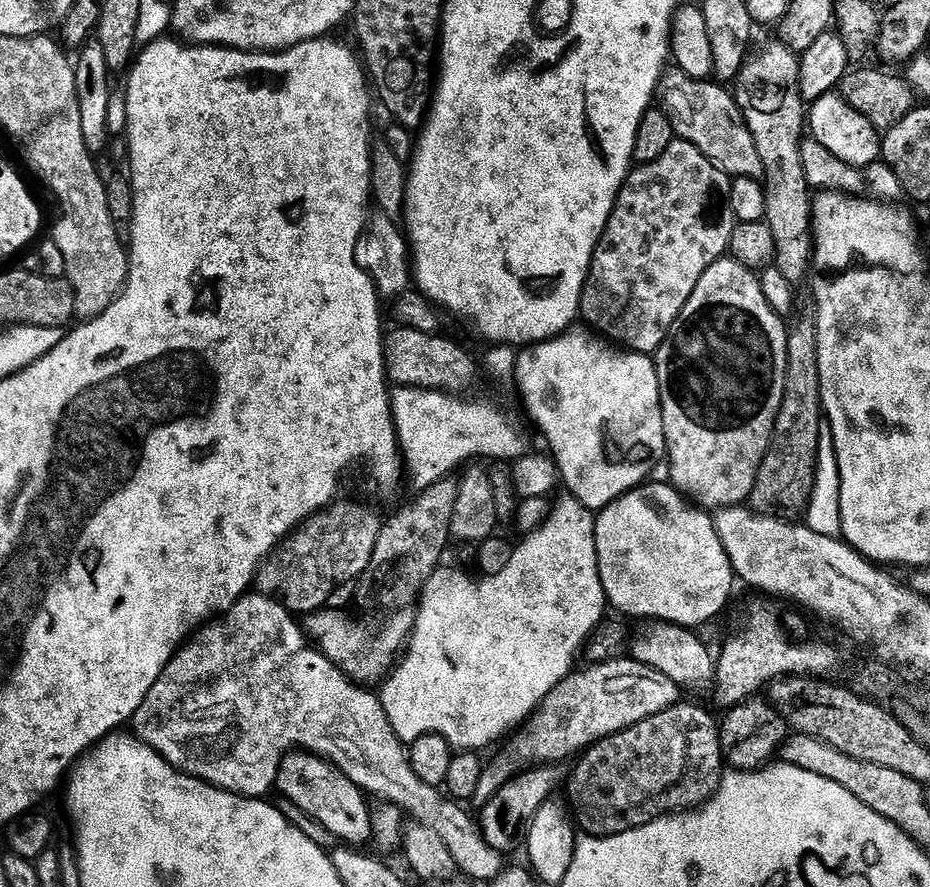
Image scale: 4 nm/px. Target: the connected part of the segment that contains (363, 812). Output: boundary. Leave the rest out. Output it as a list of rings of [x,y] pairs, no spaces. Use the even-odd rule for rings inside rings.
[[[311,754],[301,755],[293,755],[281,765],[275,785],[279,795],[298,806],[298,809],[320,824],[337,841],[348,846],[368,844],[373,839],[373,809],[368,808],[365,793],[324,758]]]

